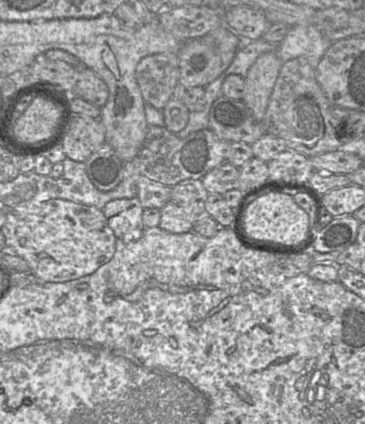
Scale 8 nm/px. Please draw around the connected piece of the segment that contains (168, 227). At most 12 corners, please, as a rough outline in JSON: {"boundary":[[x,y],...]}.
{"boundary":[[201,179],[172,186],[159,227],[192,231],[209,193]]}

